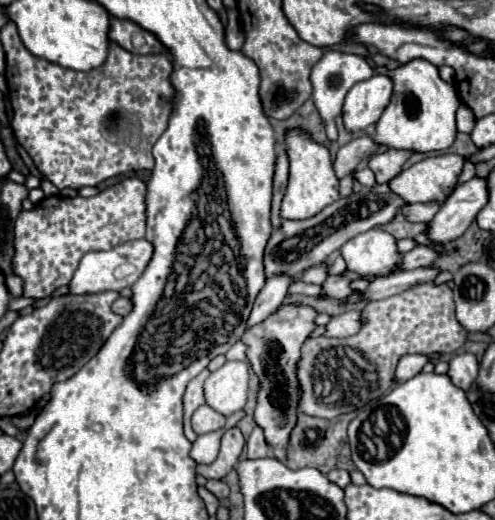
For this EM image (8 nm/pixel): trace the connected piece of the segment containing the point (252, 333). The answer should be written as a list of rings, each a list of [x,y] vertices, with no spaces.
[[[282,304],[266,320],[250,326],[242,336],[242,342],[246,344],[246,358],[252,364],[254,374],[258,376],[254,422],[264,430],[264,440],[280,462],[286,462],[288,440],[298,420],[298,404],[300,404],[302,390],[300,390],[296,366],[302,358],[300,352],[302,344],[316,330],[316,322],[314,322],[316,316],[318,312],[312,306]]]

